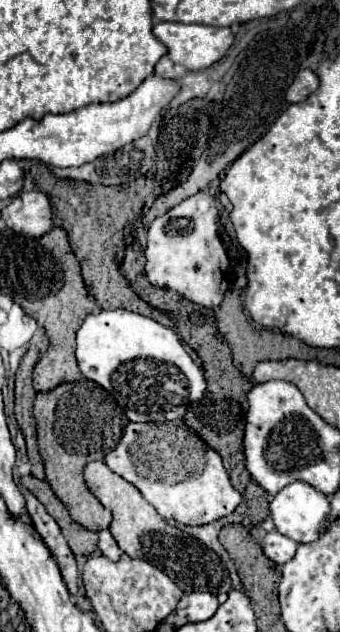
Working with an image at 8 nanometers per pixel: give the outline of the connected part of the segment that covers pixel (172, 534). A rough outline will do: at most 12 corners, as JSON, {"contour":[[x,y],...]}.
{"contour":[[104,462],[84,480],[112,512],[122,552],[144,558],[184,592],[232,588],[218,522],[196,536],[166,524]]}

